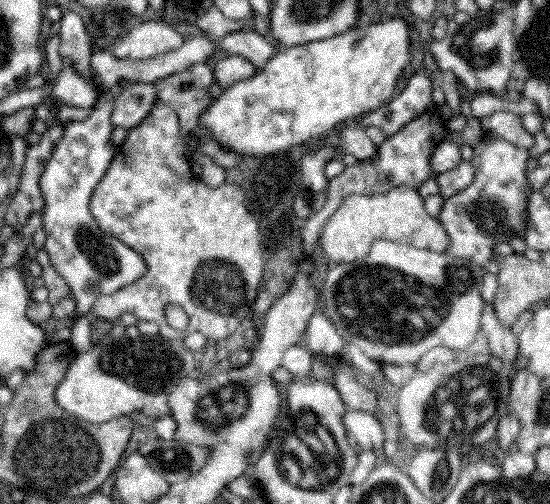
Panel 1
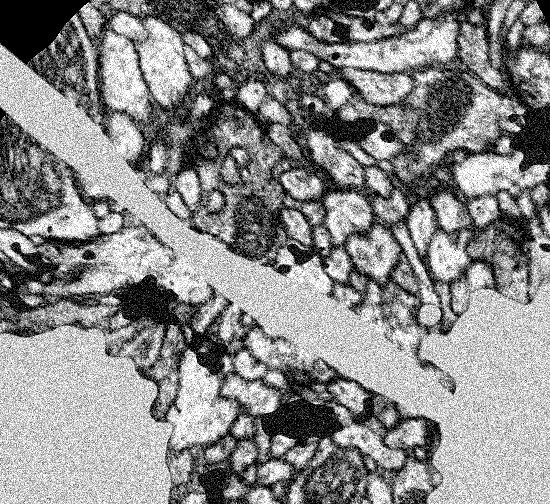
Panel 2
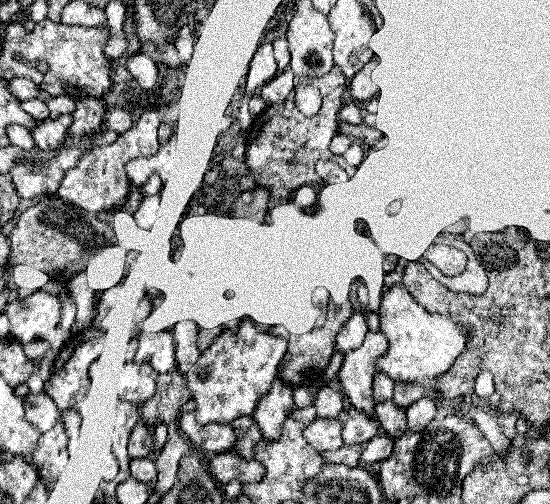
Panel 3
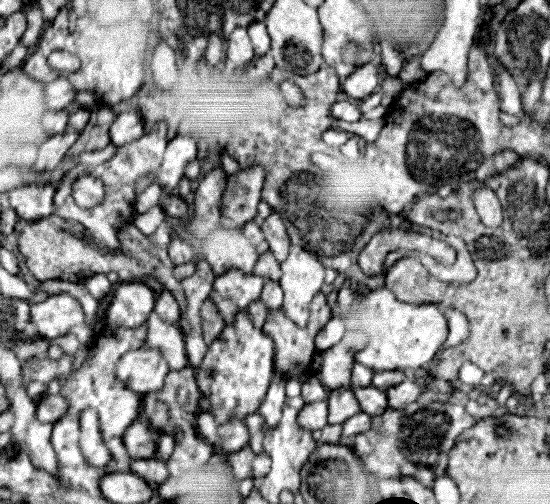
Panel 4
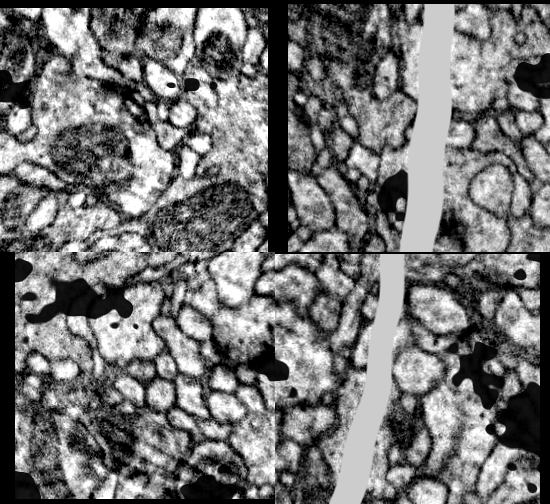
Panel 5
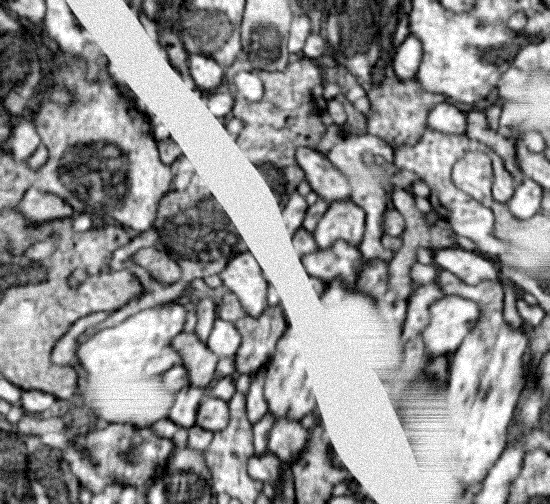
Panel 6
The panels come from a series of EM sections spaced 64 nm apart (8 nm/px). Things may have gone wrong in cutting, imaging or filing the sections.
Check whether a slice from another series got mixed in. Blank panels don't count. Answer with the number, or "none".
1

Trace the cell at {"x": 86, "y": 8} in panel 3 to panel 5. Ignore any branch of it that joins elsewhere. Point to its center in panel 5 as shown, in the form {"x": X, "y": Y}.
{"x": 475, "y": 20}

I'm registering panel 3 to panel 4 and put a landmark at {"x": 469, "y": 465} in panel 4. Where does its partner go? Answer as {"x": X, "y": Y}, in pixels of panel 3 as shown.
{"x": 479, "y": 489}

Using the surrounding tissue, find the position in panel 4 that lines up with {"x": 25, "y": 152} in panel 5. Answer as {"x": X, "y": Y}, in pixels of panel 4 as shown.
{"x": 510, "y": 144}

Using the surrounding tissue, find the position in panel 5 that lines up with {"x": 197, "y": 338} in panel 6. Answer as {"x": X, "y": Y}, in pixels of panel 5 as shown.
{"x": 171, "y": 323}

